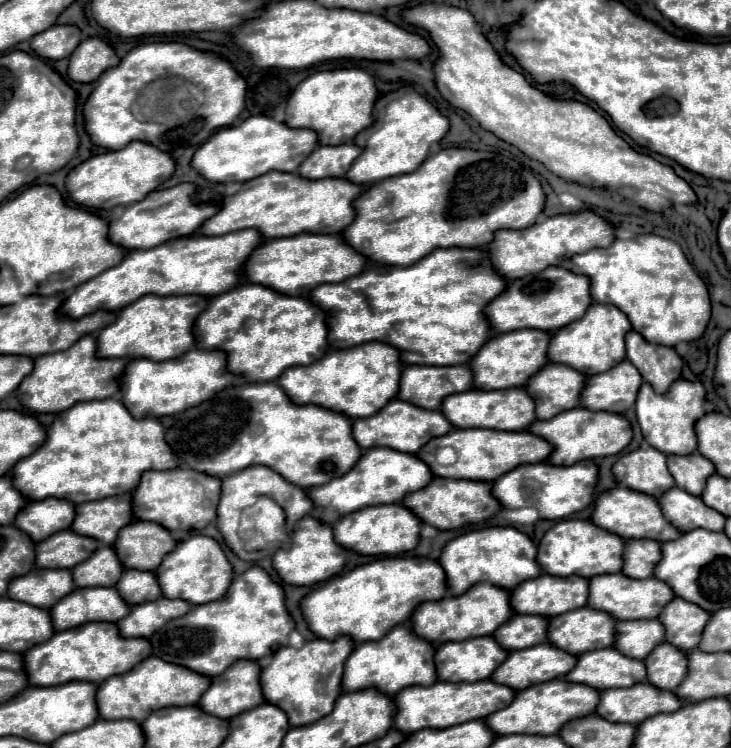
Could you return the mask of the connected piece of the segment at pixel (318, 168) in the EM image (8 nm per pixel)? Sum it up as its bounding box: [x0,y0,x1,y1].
[298,143,360,181]

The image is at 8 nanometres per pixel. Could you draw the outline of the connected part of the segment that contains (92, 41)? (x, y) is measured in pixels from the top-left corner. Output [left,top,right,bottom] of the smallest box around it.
[68,37,120,83]

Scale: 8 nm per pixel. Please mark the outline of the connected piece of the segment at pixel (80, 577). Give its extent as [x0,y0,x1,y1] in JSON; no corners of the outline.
[72,547,124,587]

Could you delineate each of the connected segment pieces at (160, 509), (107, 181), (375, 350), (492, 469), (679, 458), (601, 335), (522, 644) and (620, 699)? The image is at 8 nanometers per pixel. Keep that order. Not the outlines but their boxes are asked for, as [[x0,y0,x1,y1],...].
[[132,465,220,531],[66,141,174,209],[278,341,402,419],[416,429,552,483],[666,451,714,495],[548,303,630,377],[492,613,544,651],[596,683,680,725]]

